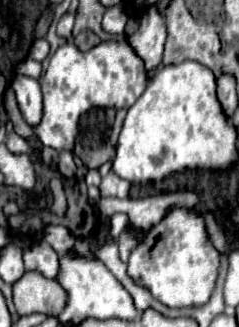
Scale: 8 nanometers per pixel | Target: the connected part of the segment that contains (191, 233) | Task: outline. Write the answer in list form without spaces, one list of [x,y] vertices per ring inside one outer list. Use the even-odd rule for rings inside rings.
[[[171,209],[149,235],[159,237],[155,239],[153,247],[149,247],[147,239],[137,245],[129,257],[129,275],[169,307],[191,307],[209,301],[217,279],[219,251],[205,241],[203,219],[195,211]]]

